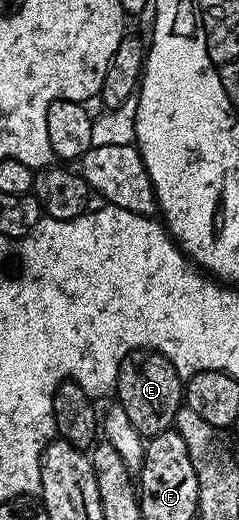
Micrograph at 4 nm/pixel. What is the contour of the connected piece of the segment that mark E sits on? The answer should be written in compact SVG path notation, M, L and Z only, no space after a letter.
M151 352L128 354L120 365L114 398L130 424L134 424L141 436L150 439L175 427L176 414L184 402L184 382L166 356Z

